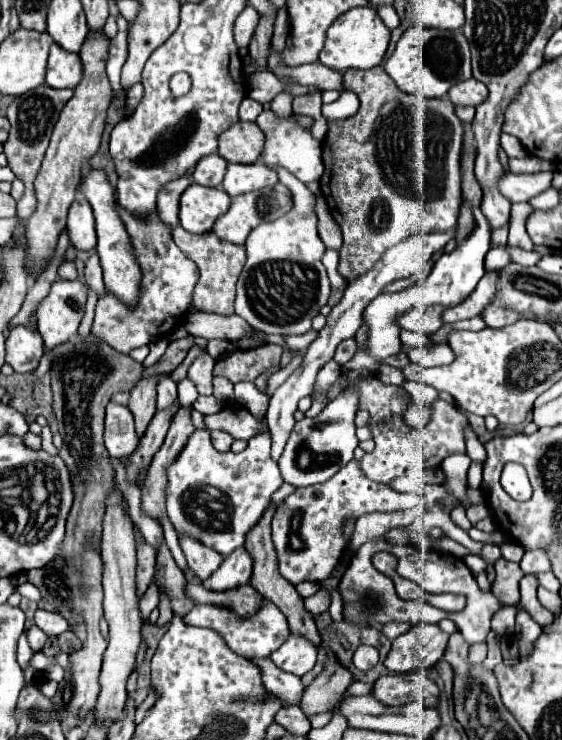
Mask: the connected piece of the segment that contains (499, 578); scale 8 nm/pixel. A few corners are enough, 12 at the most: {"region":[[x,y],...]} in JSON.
{"region":[[500,558],[492,592],[506,606],[518,602],[524,576],[516,562]]}

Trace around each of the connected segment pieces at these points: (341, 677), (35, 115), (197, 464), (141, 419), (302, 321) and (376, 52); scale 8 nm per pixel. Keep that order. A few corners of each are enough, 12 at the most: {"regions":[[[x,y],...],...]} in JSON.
{"regions":[[[334,658],[304,690],[306,716],[332,712],[352,680]],[[42,84],[8,106],[8,168],[26,186],[24,222],[36,210],[34,178],[72,90]],[[234,384],[264,426],[242,452],[196,430],[168,468],[168,516],[222,556],[284,484],[268,396]],[[164,376],[142,378],[130,390],[128,408],[138,436],[156,412],[156,386]],[[316,196],[294,206],[246,238],[236,314],[306,334],[330,298]],[[350,8],[326,32],[320,62],[338,72],[382,62],[390,30]]]}

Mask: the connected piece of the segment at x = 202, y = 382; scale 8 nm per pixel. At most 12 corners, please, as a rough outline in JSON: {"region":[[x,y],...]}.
{"region":[[196,338],[202,354],[188,369],[198,394],[213,394],[216,361],[207,353],[208,340]]}

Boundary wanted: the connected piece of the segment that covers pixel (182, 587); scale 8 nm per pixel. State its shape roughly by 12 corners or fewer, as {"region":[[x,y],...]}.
{"region":[[166,544],[160,546],[156,578],[170,592],[176,614],[196,606],[186,598],[186,578]]}

